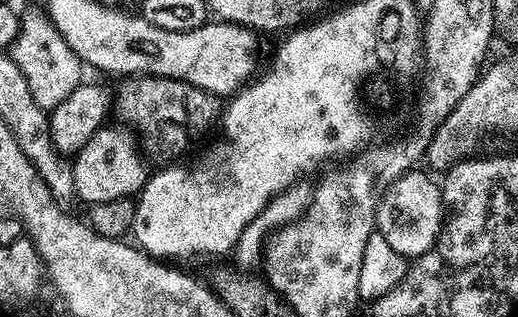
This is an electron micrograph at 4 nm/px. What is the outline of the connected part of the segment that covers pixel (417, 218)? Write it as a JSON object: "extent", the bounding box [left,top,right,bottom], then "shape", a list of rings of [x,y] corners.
{"extent":[376,169,446,257],"shape":[[[413,169],[404,172],[381,195],[376,209],[376,230],[382,233],[382,237],[386,237],[386,241],[390,241],[393,249],[398,249],[398,253],[402,253],[406,257],[415,257],[426,253],[436,243],[436,238],[440,235],[442,216],[445,211],[446,208],[442,202],[442,191],[437,180],[435,183],[430,176],[423,175],[420,169]]]}

